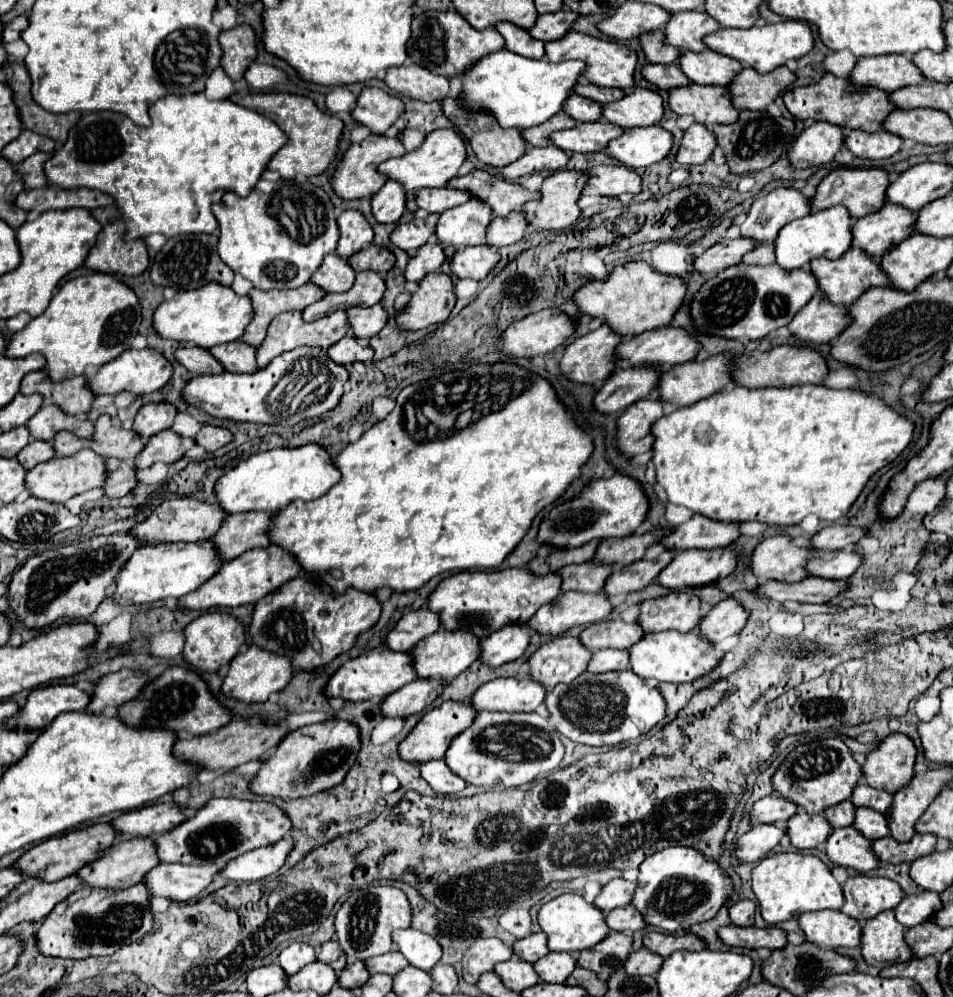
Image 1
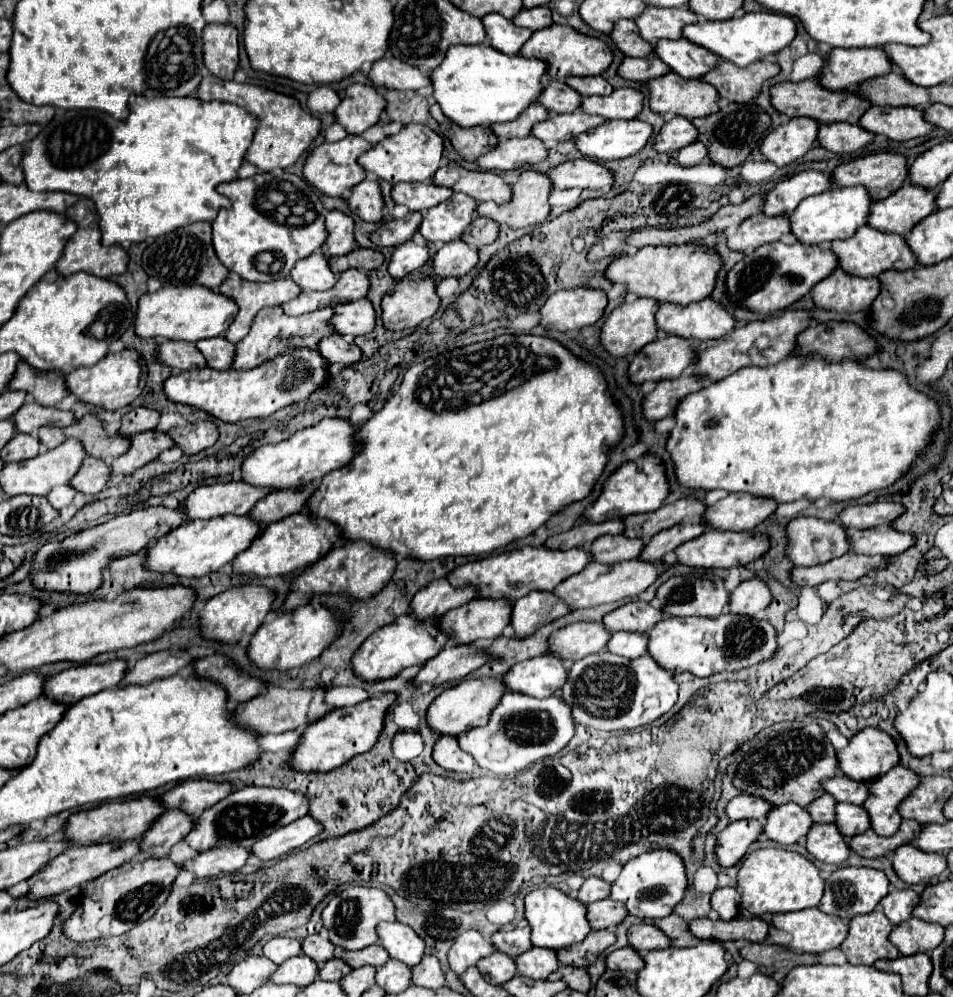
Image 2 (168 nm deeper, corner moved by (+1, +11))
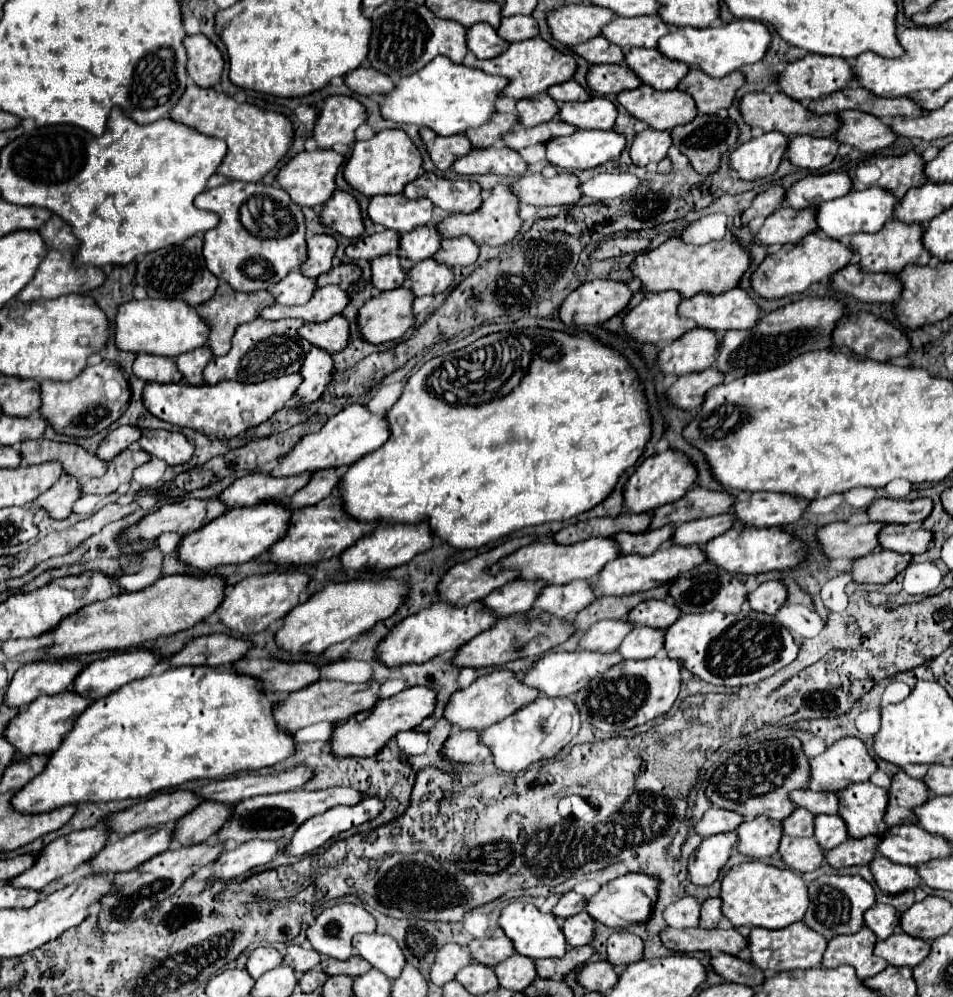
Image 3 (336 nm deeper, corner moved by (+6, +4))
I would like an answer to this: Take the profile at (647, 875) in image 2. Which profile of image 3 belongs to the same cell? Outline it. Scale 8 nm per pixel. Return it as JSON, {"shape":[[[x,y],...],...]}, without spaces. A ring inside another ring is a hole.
{"shape":[[[643,873],[623,875],[623,877],[615,879],[615,881],[605,883],[599,889],[599,893],[595,893],[593,897],[589,897],[585,911],[589,913],[589,917],[595,923],[601,923],[601,925],[607,925],[607,927],[613,927],[613,929],[625,929],[631,923],[643,923],[643,921],[649,919],[651,907],[655,905],[657,885],[659,885],[657,879],[647,877]]]}

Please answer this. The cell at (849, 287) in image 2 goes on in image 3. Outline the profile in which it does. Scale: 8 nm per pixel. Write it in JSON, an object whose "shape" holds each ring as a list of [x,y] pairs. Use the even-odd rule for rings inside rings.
{"shape":[[[849,263],[847,267],[843,267],[841,271],[835,273],[833,289],[841,291],[841,293],[849,293],[863,303],[893,303],[895,299],[901,297],[903,285],[897,279],[897,275],[893,275],[893,273],[863,273],[859,263]]]}

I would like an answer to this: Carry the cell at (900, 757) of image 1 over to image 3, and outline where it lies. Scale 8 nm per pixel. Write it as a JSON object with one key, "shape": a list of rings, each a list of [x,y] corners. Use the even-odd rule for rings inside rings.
{"shape":[[[857,737],[835,741],[827,751],[809,759],[809,763],[811,791],[839,791],[851,783],[863,783],[877,769],[877,763]]]}

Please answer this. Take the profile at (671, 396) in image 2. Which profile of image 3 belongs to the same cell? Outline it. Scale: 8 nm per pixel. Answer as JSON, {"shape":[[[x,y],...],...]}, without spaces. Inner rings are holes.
{"shape":[[[715,367],[699,371],[699,373],[687,373],[677,379],[677,383],[667,391],[667,397],[671,403],[675,403],[681,409],[693,409],[695,405],[701,405],[705,401],[705,393],[723,383],[723,373]]]}

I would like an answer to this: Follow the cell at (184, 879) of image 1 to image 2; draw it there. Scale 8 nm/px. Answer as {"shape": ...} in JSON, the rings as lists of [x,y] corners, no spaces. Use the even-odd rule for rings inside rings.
{"shape":[[[212,848],[196,854],[194,858],[188,858],[182,864],[182,870],[192,872],[198,880],[214,878],[226,872],[240,870],[246,864],[248,856],[250,850],[246,848]]]}

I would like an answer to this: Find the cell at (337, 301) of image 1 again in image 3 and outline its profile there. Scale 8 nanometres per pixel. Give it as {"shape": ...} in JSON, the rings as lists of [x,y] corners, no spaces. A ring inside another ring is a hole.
{"shape":[[[335,285],[327,287],[317,287],[309,303],[299,305],[299,307],[283,307],[283,305],[271,305],[259,311],[261,319],[267,321],[279,321],[287,317],[297,317],[303,319],[305,323],[321,323],[331,319],[333,315],[339,315],[349,303],[349,295]]]}

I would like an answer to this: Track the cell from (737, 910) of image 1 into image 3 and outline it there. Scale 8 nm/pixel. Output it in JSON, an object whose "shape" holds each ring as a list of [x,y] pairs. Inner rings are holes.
{"shape":[[[707,899],[701,903],[701,919],[699,919],[699,927],[703,929],[713,929],[717,927],[719,919],[721,919],[721,899]]]}

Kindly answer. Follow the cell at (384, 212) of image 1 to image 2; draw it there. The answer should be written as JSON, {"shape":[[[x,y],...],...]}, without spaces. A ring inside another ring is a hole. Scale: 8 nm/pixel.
{"shape":[[[364,180],[352,188],[348,196],[348,204],[356,216],[366,222],[380,222],[384,210],[384,196],[380,188],[380,180]]]}

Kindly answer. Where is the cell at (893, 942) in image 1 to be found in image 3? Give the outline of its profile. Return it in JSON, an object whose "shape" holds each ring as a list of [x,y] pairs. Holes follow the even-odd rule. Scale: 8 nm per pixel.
{"shape":[[[867,927],[853,935],[837,935],[827,943],[827,949],[823,953],[823,967],[839,967],[839,965],[851,965],[857,971],[857,977],[863,981],[867,977],[873,977],[881,973],[887,963],[873,955],[877,939],[875,933]]]}

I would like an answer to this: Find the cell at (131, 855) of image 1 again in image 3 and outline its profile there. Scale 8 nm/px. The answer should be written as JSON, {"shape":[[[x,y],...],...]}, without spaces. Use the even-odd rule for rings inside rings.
{"shape":[[[203,801],[191,815],[179,819],[175,825],[175,839],[179,845],[195,845],[215,835],[231,817],[233,805],[219,801]]]}

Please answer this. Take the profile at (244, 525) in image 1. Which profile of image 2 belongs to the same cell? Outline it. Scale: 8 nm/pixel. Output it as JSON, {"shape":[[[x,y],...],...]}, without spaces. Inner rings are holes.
{"shape":[[[314,486],[300,490],[276,490],[260,498],[254,508],[248,512],[248,518],[254,520],[260,528],[266,528],[272,522],[278,522],[290,514],[296,514],[304,508],[304,500],[312,494]]]}

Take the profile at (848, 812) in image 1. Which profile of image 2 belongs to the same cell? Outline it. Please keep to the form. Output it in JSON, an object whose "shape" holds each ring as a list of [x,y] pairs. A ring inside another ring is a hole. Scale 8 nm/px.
{"shape":[[[824,794],[824,796],[816,798],[810,806],[806,806],[806,810],[810,812],[810,816],[816,824],[836,820],[836,800],[830,794]]]}

